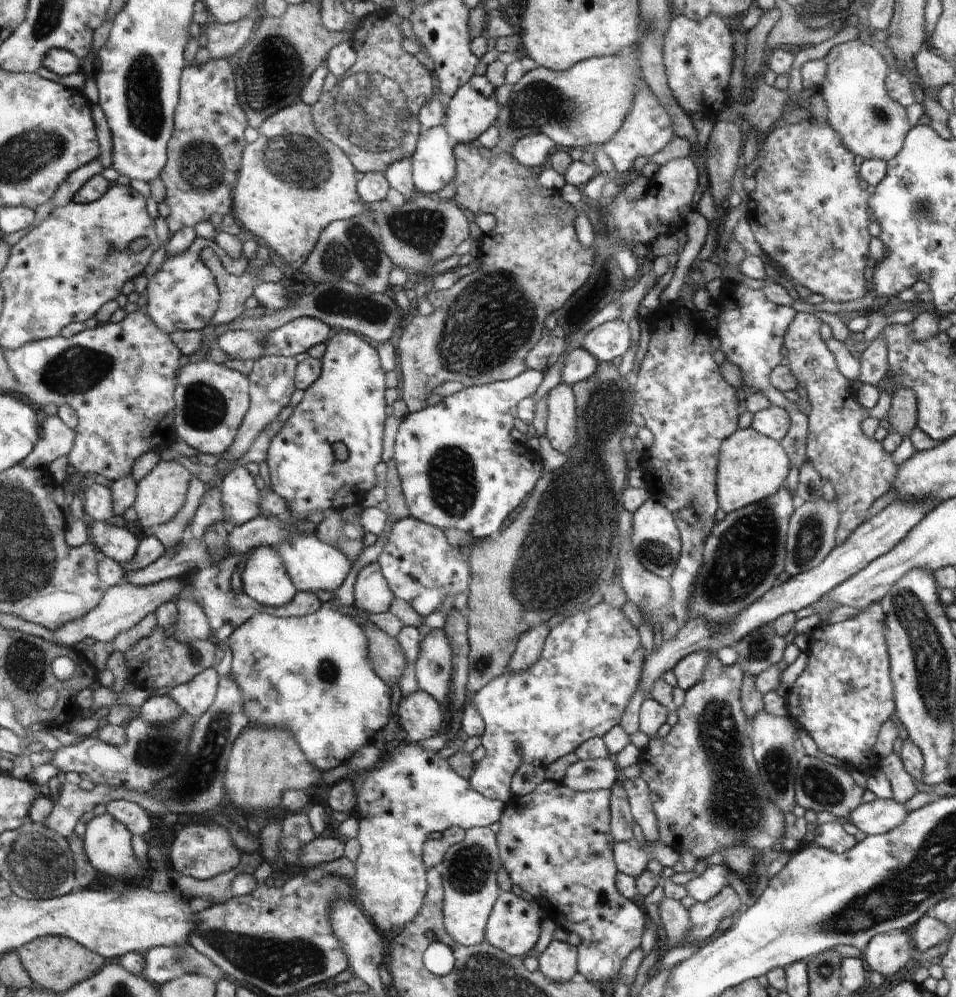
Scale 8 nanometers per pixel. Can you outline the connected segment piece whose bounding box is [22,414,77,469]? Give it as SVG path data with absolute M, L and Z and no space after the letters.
M59 414L48 416L42 424L42 436L34 452L24 460L26 468L46 469L52 462L60 460L76 448L75 429L70 428Z

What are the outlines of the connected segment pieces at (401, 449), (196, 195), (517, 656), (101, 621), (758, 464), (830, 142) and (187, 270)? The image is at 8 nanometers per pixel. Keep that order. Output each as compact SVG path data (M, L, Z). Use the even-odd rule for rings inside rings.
M526 369L512 380L492 382L486 386L462 388L434 406L408 413L399 425L394 445L394 462L400 478L403 498L410 517L439 529L461 530L474 538L488 538L508 523L507 518L537 486L542 476L538 454L512 440L517 406L532 397L542 383L543 372Z
M227 58L211 59L203 65L191 64L185 68L177 129L169 146L169 164L161 174L167 186L166 198L172 210L168 217L172 235L186 226L198 226L206 220L212 220L214 214L234 214L235 190L242 172L242 153L246 148L246 120L250 126L250 114L242 110L242 104L238 100L236 74Z
M544 622L542 626L530 628L520 640L518 640L517 649L514 651L512 660L509 662L506 674L514 674L520 670L530 668L532 664L538 662L542 652L546 637L548 636L548 623Z
M180 579L164 580L146 586L124 582L118 586L109 587L104 600L96 609L84 618L62 624L62 628L53 631L54 638L60 645L66 645L66 647L74 647L79 642L88 640L88 638L94 638L96 641L100 640L100 642L106 642L106 644L113 643L120 634L124 634L124 632L132 630L134 626L138 626L140 620L144 620L148 614L156 613L167 602L176 601L184 587Z
M752 427L736 432L738 434L726 442L726 450L722 450L722 486L718 486L717 498L722 498L721 509L726 514L774 496L782 489L788 476L788 456L778 441Z
M811 117L804 122L798 124L779 123L776 128L768 134L768 138L762 142L762 166L756 174L756 188L750 192L750 202L748 202L747 222L756 242L762 248L762 252L766 252L768 256L772 256L776 260L776 264L780 268L784 268L784 272L800 286L808 288L814 294L820 294L825 300L830 302L850 302L850 300L858 300L866 294L866 268L868 268L868 244L872 240L872 235L868 231L870 224L870 216L868 216L868 198L870 192L860 188L860 180L858 180L858 172L854 168L854 153L846 148L840 140L840 136L830 128L827 124L820 124L816 118Z
M198 237L196 242L190 246L190 250L184 250L176 256L166 258L162 270L145 281L145 292L149 299L148 313L154 318L156 326L160 326L166 334L172 334L180 331L201 331L203 328L212 324L212 318L220 310L222 294L221 287L216 282L216 274L212 268L208 268L202 261L202 252L206 248L213 248L221 258L224 268L230 274L242 276L242 273L248 268L248 259L244 252L238 258L233 258L222 248L214 239L205 239Z

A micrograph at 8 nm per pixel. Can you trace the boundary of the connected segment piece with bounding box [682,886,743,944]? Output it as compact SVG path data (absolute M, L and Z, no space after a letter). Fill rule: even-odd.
M724 886L712 900L708 900L708 902L704 902L704 904L697 901L696 904L688 910L692 928L690 928L690 932L688 932L687 941L682 944L701 944L707 942L712 938L718 928L718 924L720 924L722 920L730 916L736 916L742 908L738 894L734 892L734 888L731 886Z

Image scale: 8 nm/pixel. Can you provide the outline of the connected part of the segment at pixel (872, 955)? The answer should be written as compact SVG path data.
M896 930L892 933L879 934L863 950L863 957L871 972L878 972L884 978L893 976L916 955L910 941L909 931Z

